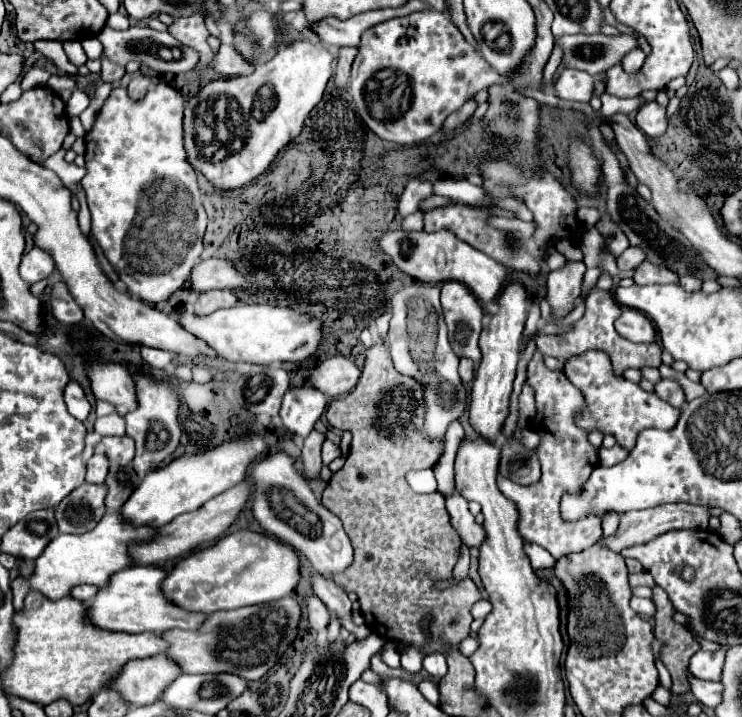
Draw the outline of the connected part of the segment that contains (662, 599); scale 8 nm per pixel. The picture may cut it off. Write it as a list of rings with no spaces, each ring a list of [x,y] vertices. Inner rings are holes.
[[[652,587],[652,601],[656,605],[654,615],[654,635],[664,641],[662,649],[662,663],[672,675],[672,691],[676,695],[688,693],[688,661],[690,657],[700,649],[700,643],[692,637],[692,633],[684,627],[672,621],[674,607],[668,599],[668,595],[660,587]]]

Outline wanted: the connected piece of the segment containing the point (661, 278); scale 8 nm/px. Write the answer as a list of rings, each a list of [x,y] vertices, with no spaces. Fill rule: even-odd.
[[[642,263],[640,267],[634,269],[634,281],[638,285],[648,285],[648,283],[676,283],[678,275],[672,273],[672,269],[664,269],[662,265]]]

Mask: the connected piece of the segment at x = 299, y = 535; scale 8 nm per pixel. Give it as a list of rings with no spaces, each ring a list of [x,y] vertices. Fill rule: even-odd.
[[[270,453],[260,463],[252,465],[252,509],[256,521],[266,533],[292,545],[296,551],[306,555],[312,567],[324,577],[332,579],[336,573],[344,573],[352,565],[354,549],[350,539],[336,515],[332,515],[312,495],[306,479],[294,469],[294,459],[288,453]]]

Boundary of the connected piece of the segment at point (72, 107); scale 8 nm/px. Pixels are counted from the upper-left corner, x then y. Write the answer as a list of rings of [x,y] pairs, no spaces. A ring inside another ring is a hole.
[[[80,90],[80,96],[73,94],[66,102],[66,112],[69,116],[79,116],[90,104],[90,99]]]

